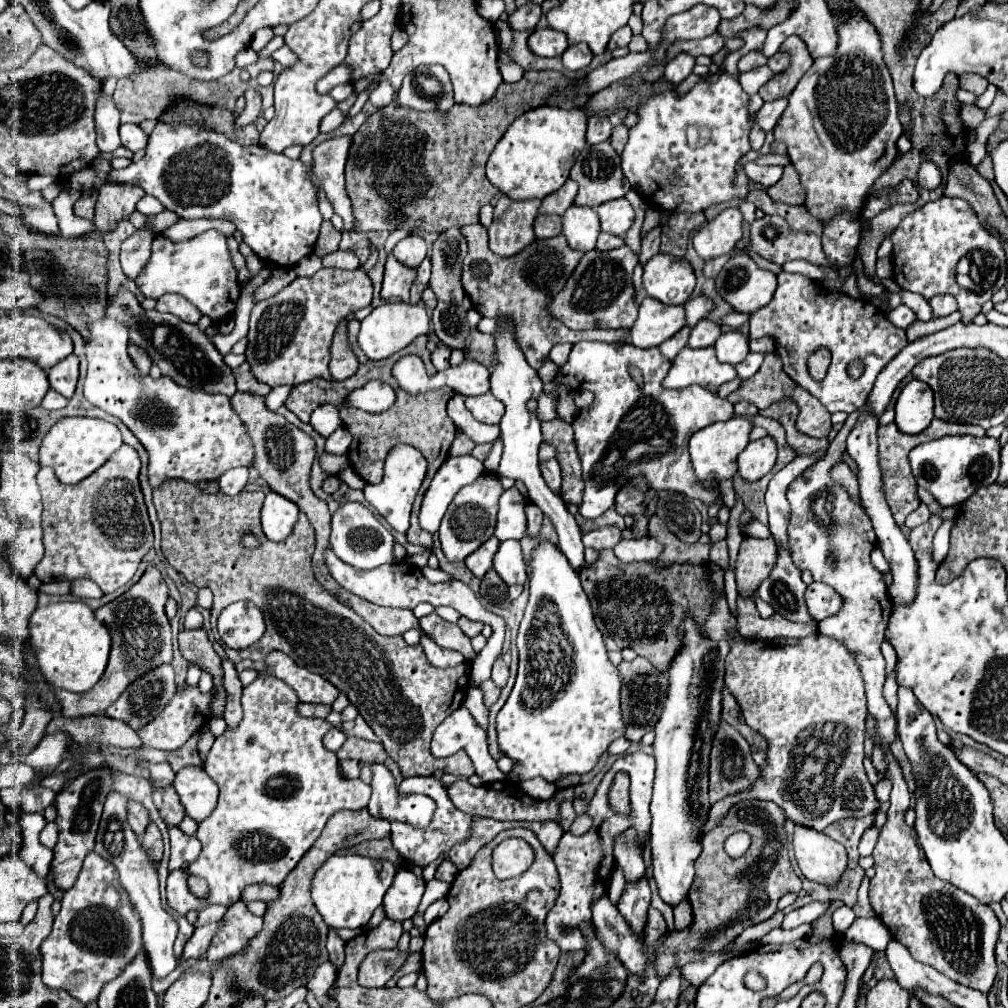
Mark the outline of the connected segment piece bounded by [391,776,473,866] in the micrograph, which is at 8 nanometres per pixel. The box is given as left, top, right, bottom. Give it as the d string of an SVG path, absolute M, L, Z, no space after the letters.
M417 776L417 778L405 778L401 782L401 790L409 790L409 794L425 794L431 796L437 802L437 810L433 816L433 822L425 830L413 830L413 826L405 826L403 822L393 822L391 824L391 840L401 858L405 858L411 864L417 866L427 866L435 862L439 856L445 856L455 844L465 842L471 836L471 822L473 818L453 806L453 802L447 796L447 788L433 776Z

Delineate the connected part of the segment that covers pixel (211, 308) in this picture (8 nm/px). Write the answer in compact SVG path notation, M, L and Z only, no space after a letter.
M207 230L185 242L171 242L165 236L157 236L153 240L151 260L137 276L135 284L145 298L157 298L163 292L179 292L215 324L233 316L241 292L225 236L217 230Z

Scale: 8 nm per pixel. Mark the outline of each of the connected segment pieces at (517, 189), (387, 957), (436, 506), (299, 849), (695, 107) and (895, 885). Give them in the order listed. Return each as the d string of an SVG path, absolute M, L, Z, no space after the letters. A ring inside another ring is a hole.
M543 106L521 114L497 142L487 160L487 178L511 200L543 199L569 178L569 170L585 142L587 114L581 110L563 110Z
M421 936L412 937L407 952L401 952L399 948L393 950L375 950L371 952L361 968L359 968L359 984L365 988L381 988L387 984L387 980L403 966L407 957L416 951L420 951L424 944Z
M449 456L443 466L437 470L437 474L431 480L429 490L423 496L423 504L421 504L421 514L419 514L419 522L425 530L429 530L431 534L435 534L439 530L441 518L447 510L447 506L451 504L451 500L455 498L455 494L471 484L473 480L477 480L477 476L481 476L485 472L483 462L479 462L473 456Z
M259 676L253 684L243 688L243 720L235 730L227 730L219 736L207 756L205 770L219 786L219 804L205 822L199 824L197 840L203 850L187 870L175 870L167 878L167 902L179 912L203 910L207 904L233 904L249 884L273 884L279 886L285 876L297 866L303 854L321 836L323 826L337 810L361 810L371 798L371 786L361 780L349 780L341 776L335 752L323 748L321 738L329 728L329 722L319 718L303 718L297 714L299 698L291 686L273 676ZM187 876L201 876L209 884L209 898L197 898L187 888Z
M723 72L715 82L699 80L687 94L669 90L647 98L637 106L639 122L629 128L629 140L621 152L621 168L631 188L651 202L655 196L661 208L671 208L671 212L683 210L707 210L713 204L729 202L731 198L745 198L749 192L749 178L743 170L735 172L739 160L751 150L749 146L749 96L741 90L737 78Z
M889 752L889 778L893 780L891 806L879 842L873 850L875 876L869 884L873 912L889 928L891 936L909 948L913 958L933 966L953 982L973 990L987 990L987 976L995 976L995 942L999 920L993 910L965 890L935 878L917 842L917 832L905 824L909 790L895 756Z

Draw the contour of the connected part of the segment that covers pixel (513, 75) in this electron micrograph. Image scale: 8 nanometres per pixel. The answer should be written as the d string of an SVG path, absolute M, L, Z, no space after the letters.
M499 58L498 66L505 82L515 83L519 81L524 74L524 70L514 61L507 62Z

